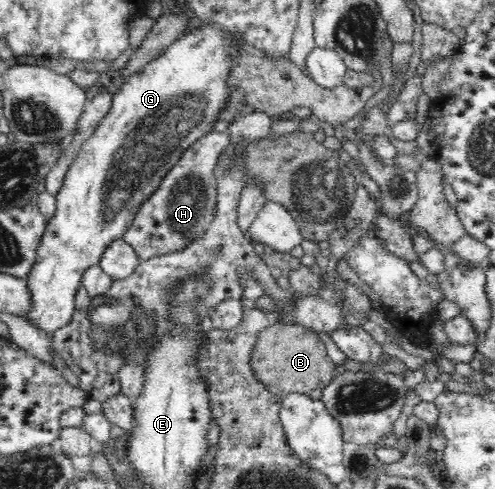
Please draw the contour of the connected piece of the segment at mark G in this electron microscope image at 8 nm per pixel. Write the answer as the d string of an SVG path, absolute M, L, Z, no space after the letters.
M203 23L203 26L179 37L163 54L148 62L140 71L127 76L121 88L114 91L111 110L98 124L95 132L83 141L77 158L65 174L63 188L56 196L57 212L48 221L37 263L26 279L34 297L29 320L39 329L53 334L69 325L77 306L77 292L84 287L85 274L93 266L100 265L109 245L124 238L141 206L153 196L161 186L161 180L183 158L185 151L200 138L213 132L221 112L231 102L232 72L244 52L241 47L244 41L243 36L221 29L215 23Z

